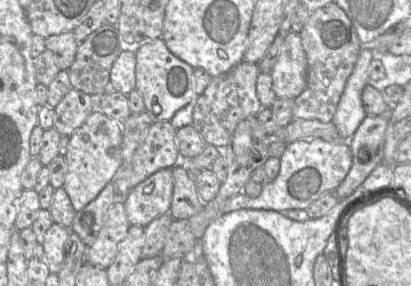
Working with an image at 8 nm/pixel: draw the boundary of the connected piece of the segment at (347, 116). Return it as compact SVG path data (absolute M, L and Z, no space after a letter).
M362 47L332 119L340 136L347 141L354 135L367 115L363 107L362 92L370 81L372 59L372 50L369 47Z

